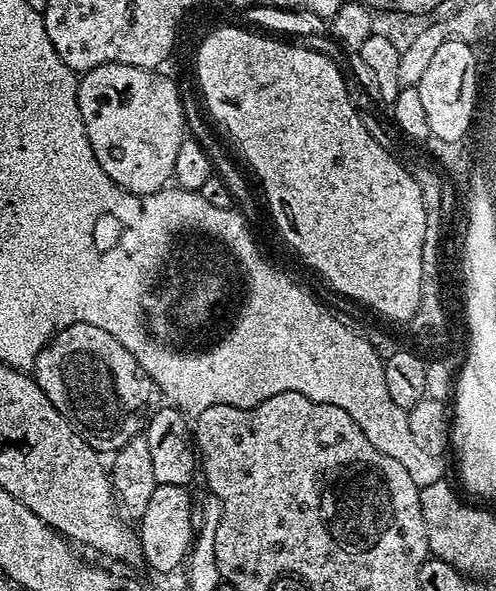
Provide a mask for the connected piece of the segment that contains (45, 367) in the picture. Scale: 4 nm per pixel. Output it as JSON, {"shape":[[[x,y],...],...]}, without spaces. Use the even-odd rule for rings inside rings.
{"shape":[[[76,323],[57,333],[34,360],[32,376],[40,391],[48,395],[52,407],[56,407],[56,411],[60,411],[60,415],[64,415],[64,419],[68,419],[73,429],[100,455],[112,455],[147,428],[154,393],[156,397],[154,382],[119,341],[112,339],[108,331],[92,327],[92,323]]]}

